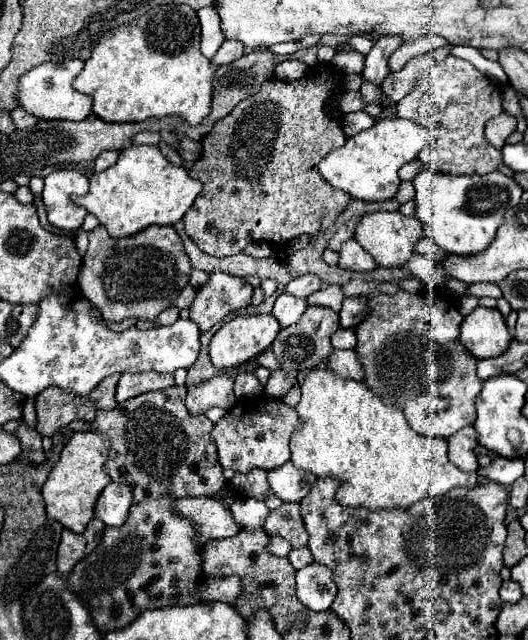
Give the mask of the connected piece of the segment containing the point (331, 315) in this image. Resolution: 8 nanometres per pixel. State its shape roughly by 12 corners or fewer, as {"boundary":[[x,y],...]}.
{"boundary":[[308,306],[278,332],[272,352],[284,370],[316,368],[332,354],[338,314]]}

